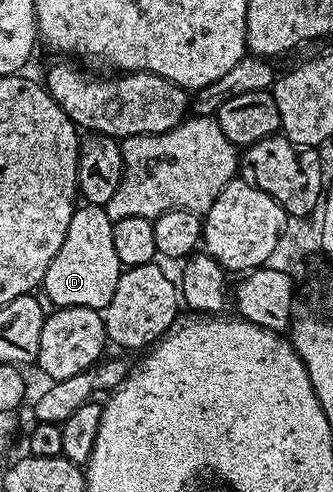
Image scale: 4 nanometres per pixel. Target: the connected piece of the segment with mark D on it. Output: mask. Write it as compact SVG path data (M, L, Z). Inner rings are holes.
M85 203L74 210L71 225L67 225L67 237L63 237L59 253L55 253L51 265L47 265L43 280L44 298L49 298L54 308L86 307L104 312L105 307L111 305L122 270L119 256L115 254L113 219L107 217L104 206Z

